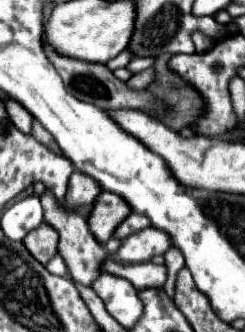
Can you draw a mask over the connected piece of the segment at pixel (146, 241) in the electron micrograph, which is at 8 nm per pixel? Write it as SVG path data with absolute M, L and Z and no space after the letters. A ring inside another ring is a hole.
M148 227L126 237L120 249L110 257L122 265L136 265L150 261L154 255L164 255L168 247L170 247L168 235L164 231Z

